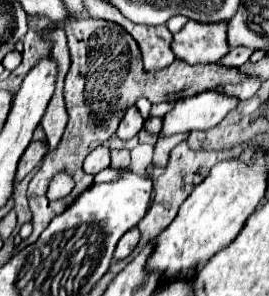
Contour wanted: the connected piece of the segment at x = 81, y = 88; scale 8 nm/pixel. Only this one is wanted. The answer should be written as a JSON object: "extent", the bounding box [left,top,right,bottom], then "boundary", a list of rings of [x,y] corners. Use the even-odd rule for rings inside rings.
{"extent":[27,19,247,243],"boundary":[[[69,19],[63,25],[71,49],[71,67],[65,77],[65,93],[63,93],[65,107],[69,113],[69,123],[57,148],[45,155],[41,168],[29,183],[27,198],[35,221],[33,221],[33,233],[27,239],[27,243],[33,243],[43,233],[43,229],[47,229],[53,217],[61,215],[83,191],[87,191],[93,185],[93,177],[83,171],[85,157],[95,147],[103,145],[117,131],[117,125],[125,115],[127,107],[135,105],[139,97],[147,97],[151,103],[179,101],[199,95],[203,91],[211,91],[217,85],[225,85],[225,83],[237,85],[247,79],[243,73],[239,73],[233,67],[219,67],[217,63],[189,65],[189,63],[181,63],[179,59],[157,73],[147,73],[143,69],[141,53],[137,51],[135,39],[123,27],[101,19]],[[57,171],[69,171],[75,179],[75,189],[65,199],[49,201],[46,193]]]}

